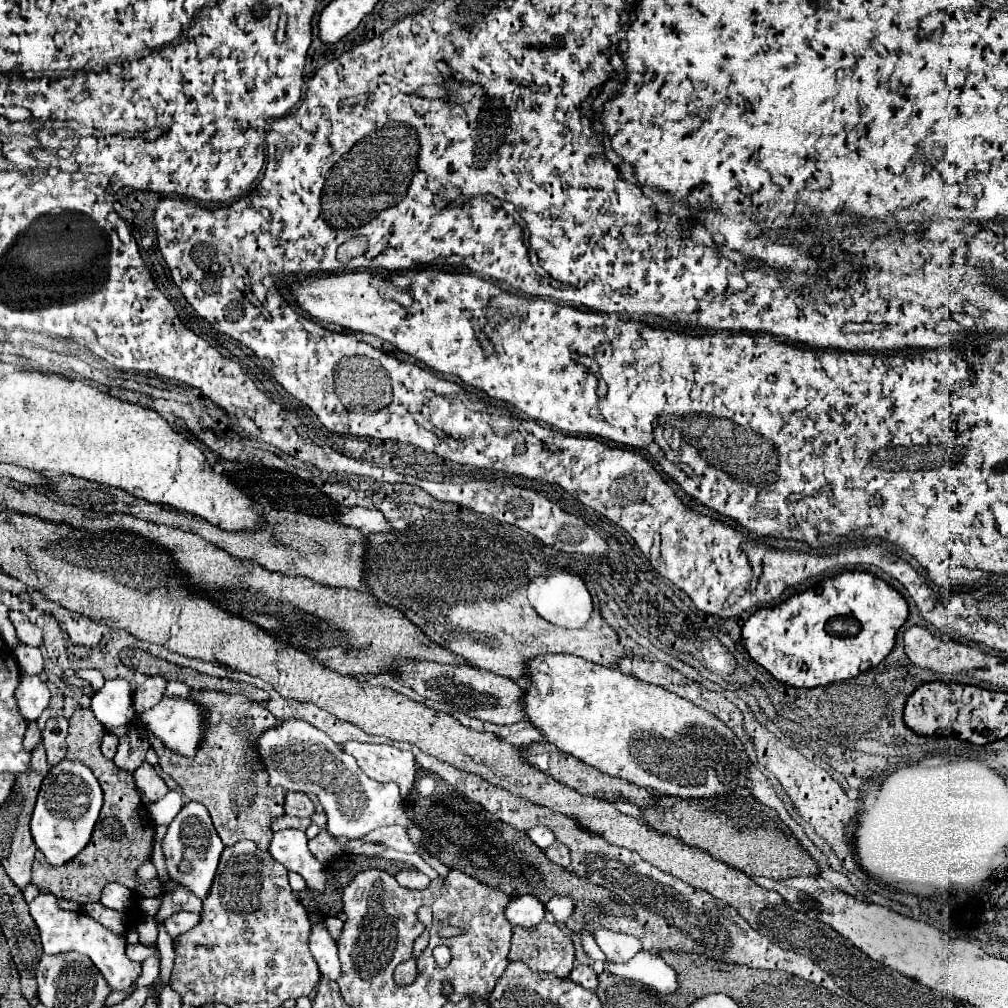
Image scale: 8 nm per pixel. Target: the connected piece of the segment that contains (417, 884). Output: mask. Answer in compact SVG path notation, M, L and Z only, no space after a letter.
M399 871L395 875L397 883L407 887L407 889L427 889L429 887L429 877L423 875L421 871Z

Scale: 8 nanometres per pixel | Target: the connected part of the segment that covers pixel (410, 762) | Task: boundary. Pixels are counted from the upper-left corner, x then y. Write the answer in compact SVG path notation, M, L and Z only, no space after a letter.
M347 741L343 751L353 755L363 769L363 773L375 781L393 781L401 789L401 797L407 797L413 789L417 777L415 755L411 751L401 751L391 745L371 745Z

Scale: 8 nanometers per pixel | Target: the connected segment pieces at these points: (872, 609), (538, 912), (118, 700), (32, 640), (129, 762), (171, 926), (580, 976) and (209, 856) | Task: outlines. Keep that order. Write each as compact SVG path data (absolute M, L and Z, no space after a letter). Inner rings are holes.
M849 571L835 577L825 579L819 589L809 589L805 593L793 595L777 607L757 609L743 625L741 643L751 655L755 663L765 667L779 683L789 687L805 687L813 689L819 685L829 685L835 681L847 681L859 675L859 667L863 661L871 661L873 667L879 665L895 645L895 633L907 619L907 603L905 599L883 579L873 577L863 571ZM835 617L853 617L861 629L853 637L837 637L827 633L827 621Z
M521 895L521 897L513 897L505 909L505 919L513 925L513 927L521 927L521 929L535 929L539 923L545 921L545 907L539 899L531 897L531 895Z
M111 679L107 685L91 697L91 711L105 711L107 717L97 717L99 723L113 731L121 725L127 725L135 717L135 709L131 705L131 689L125 679Z
M9 611L9 617L11 617L11 621L13 621L15 629L17 629L17 635L19 635L21 643L31 645L31 647L41 647L41 643L43 643L43 631L37 625L33 625L19 611Z
M131 723L125 737L119 739L119 747L117 747L113 763L119 769L125 769L125 771L133 773L145 761L147 749L149 749L147 733L137 723Z
M179 911L179 913L175 913L175 915L171 915L169 919L166 919L164 926L166 931L183 931L183 933L187 933L187 931L196 926L199 921L199 914Z
M577 965L571 975L569 975L571 981L583 985L585 989L597 989L597 975L593 971L591 965Z
M187 803L179 815L171 821L169 829L167 829L167 835L163 839L163 853L165 853L165 861L167 861L167 873L173 881L177 881L179 885L187 887L189 891L193 891L199 899L205 899L209 895L209 889L213 885L213 877L215 877L215 871L217 871L217 863L219 863L219 857L221 857L221 851L223 851L223 841L219 839L213 823L211 823L211 817L205 809L205 805L201 803ZM179 859L189 859L193 863L193 869L189 873L179 873L177 871L177 865L179 865Z

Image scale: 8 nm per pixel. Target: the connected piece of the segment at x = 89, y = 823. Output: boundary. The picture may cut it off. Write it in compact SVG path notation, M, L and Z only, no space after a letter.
M67 759L51 767L49 775L41 785L33 811L33 841L37 849L45 853L51 865L63 865L71 861L89 843L101 805L103 791L99 781L91 775L91 769L83 767L83 763Z

